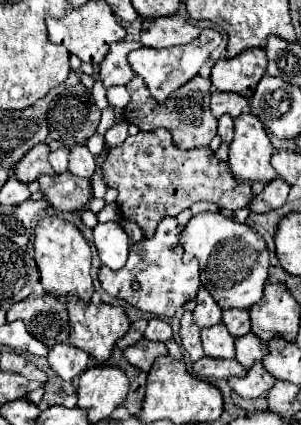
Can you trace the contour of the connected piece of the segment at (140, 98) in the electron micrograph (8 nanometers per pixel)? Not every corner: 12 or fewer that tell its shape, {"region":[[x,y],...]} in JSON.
{"region":[[137,75],[123,119],[165,127],[179,149],[207,147],[217,133],[211,79],[195,75],[167,103],[151,103]]}

